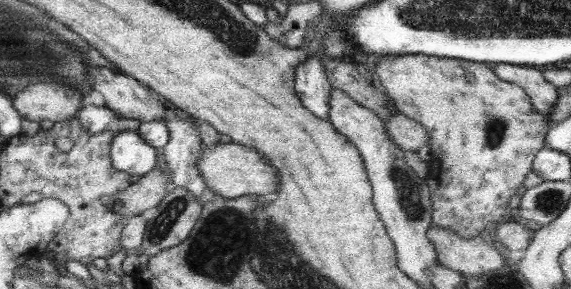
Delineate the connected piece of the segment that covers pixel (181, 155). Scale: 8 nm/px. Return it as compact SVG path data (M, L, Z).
M172 110L166 113L164 123L167 124L169 130L169 142L162 148L162 153L164 153L167 169L172 171L172 174L170 174L172 188L183 188L198 200L207 189L204 179L202 179L202 173L198 169L198 160L200 160L202 150L204 150L200 147L202 145L200 131L196 126L196 122L184 121Z

